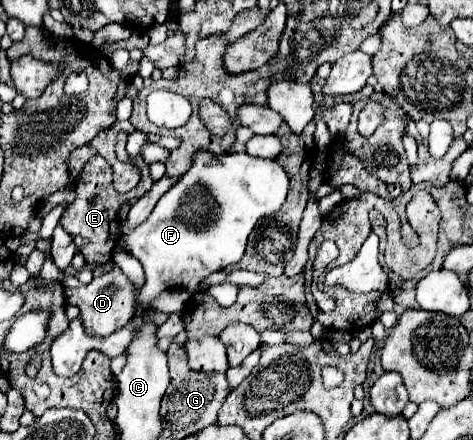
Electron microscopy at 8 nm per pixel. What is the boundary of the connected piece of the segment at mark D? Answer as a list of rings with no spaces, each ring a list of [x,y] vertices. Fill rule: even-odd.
[[[117,265],[109,273],[95,277],[89,285],[83,285],[77,279],[69,277],[63,281],[63,287],[65,287],[67,303],[77,305],[81,309],[83,325],[85,325],[87,333],[93,337],[105,337],[105,335],[125,327],[137,311],[137,307],[135,307],[135,295],[137,295],[135,285],[127,279],[127,275],[123,275],[123,271]]]

